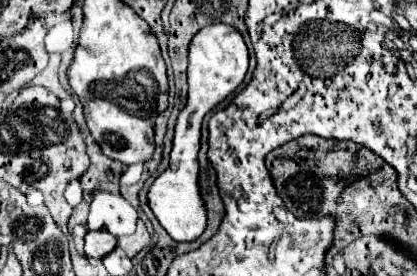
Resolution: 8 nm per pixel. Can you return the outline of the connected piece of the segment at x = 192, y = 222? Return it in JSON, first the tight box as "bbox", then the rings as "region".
{"bbox":[147,24,249,242],"region":[[[211,24],[199,30],[189,44],[189,68],[187,68],[187,102],[179,112],[173,136],[173,148],[169,154],[169,168],[155,178],[149,188],[147,200],[159,224],[177,242],[191,242],[199,238],[207,224],[207,212],[199,194],[199,140],[203,116],[213,110],[221,100],[225,100],[245,78],[249,66],[249,52],[243,36],[237,28],[227,24]]]}

